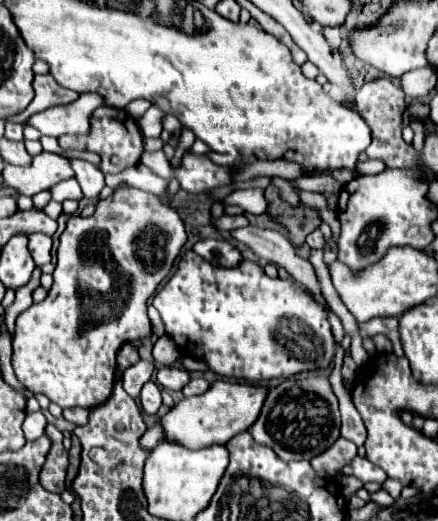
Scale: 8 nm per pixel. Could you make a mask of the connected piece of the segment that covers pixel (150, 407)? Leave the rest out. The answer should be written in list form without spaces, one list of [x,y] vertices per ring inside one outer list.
[[[149,381],[141,389],[141,405],[145,413],[155,413],[161,407],[161,387],[155,381]]]

